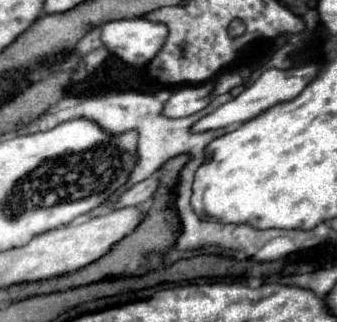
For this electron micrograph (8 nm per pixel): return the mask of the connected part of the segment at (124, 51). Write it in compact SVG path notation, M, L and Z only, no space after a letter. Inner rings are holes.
M147 18L115 20L101 26L103 44L131 66L149 64L165 44L169 30Z

